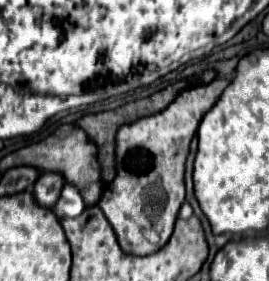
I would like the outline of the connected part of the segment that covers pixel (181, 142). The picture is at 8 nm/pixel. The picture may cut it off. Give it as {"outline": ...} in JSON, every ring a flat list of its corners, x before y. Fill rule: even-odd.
{"outline":[[216,78,206,86,196,86,190,90,184,90,178,94,178,98,162,112,146,116,146,118,138,118,132,124,126,124,118,130,116,134,116,178,108,184,108,188,102,192,100,196,100,210,104,212,106,220,110,222,110,226,114,228,120,248,126,254,134,254,134,256,148,256,158,252,168,238,172,236,172,228,178,216,178,210,184,202,184,164,186,164,186,156,188,156,188,148,190,148,190,140,202,120,202,116,214,106,214,102,220,98,220,94,224,92,224,88,230,84,230,80,224,78],[144,230,156,230,156,234,160,236,158,244,148,242,148,238,144,236]]}

